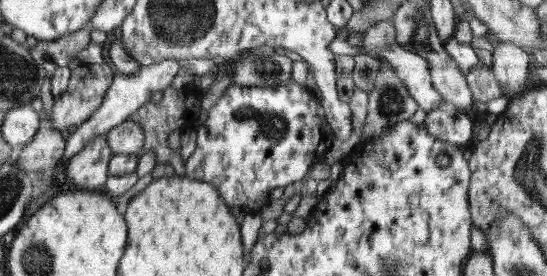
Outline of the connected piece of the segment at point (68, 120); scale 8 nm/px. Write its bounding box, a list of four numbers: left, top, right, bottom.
[52,62,117,131]

